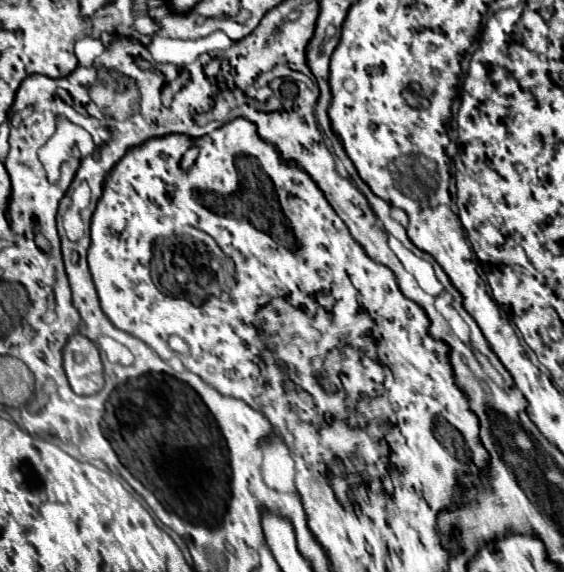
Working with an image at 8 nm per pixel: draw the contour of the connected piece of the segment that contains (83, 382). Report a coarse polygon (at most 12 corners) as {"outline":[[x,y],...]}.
{"outline":[[80,333],[62,349],[62,367],[74,393],[104,387],[96,345]]}

